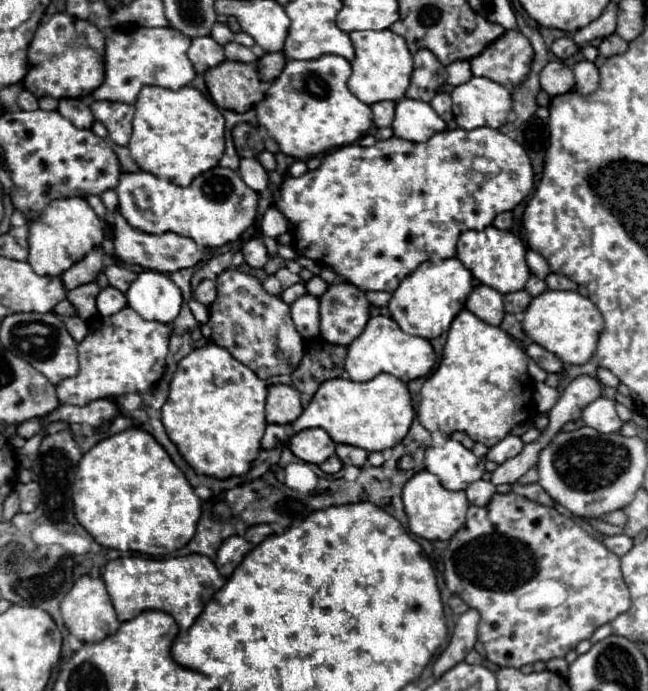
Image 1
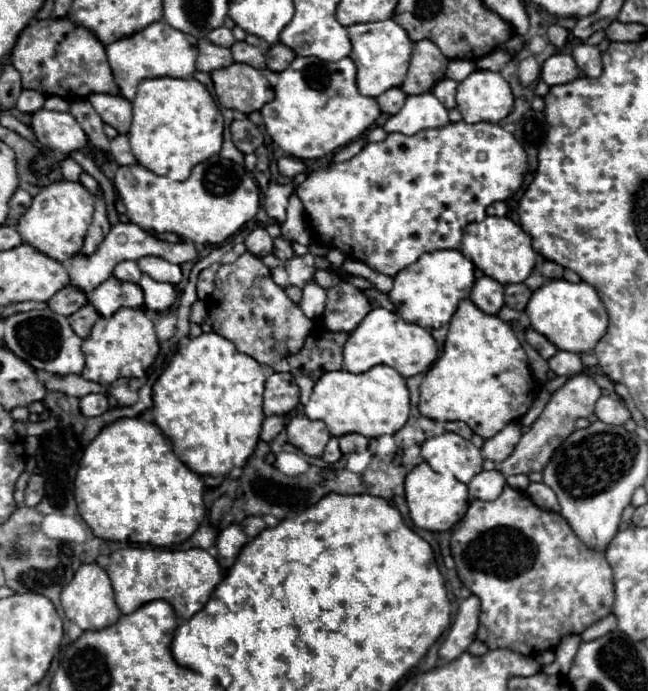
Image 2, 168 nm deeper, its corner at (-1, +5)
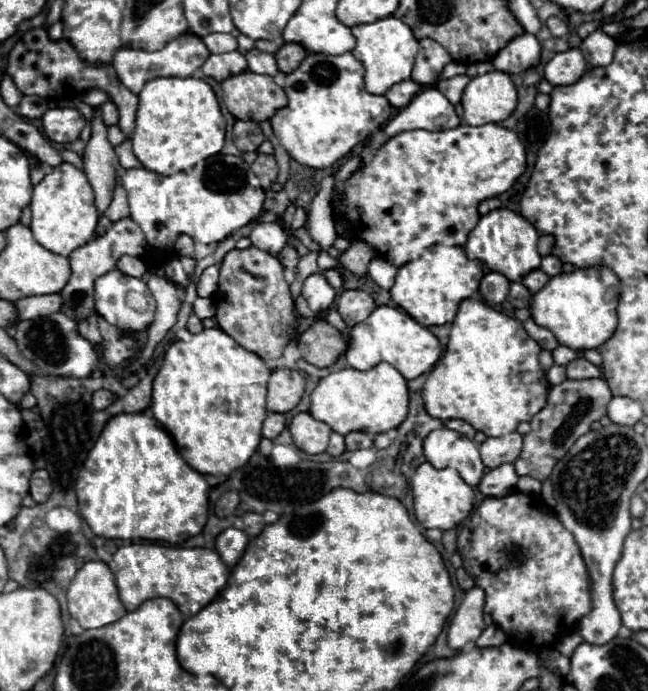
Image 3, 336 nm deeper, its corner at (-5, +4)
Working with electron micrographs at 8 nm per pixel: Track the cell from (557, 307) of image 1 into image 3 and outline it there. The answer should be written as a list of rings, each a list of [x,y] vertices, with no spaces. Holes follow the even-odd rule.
[[[609,267],[575,269],[573,273],[551,277],[547,287],[533,295],[531,317],[537,325],[547,327],[561,345],[575,351],[587,351],[597,349],[613,335],[617,327],[617,301],[619,279]]]

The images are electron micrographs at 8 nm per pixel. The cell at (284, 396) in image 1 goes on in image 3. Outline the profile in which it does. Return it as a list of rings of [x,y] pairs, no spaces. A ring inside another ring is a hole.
[[[275,369],[267,385],[267,411],[287,413],[297,407],[303,397],[305,377],[299,371]]]

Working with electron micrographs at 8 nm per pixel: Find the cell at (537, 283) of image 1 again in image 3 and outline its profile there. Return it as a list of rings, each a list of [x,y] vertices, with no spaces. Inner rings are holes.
[[[535,269],[535,271],[531,271],[529,275],[523,277],[523,285],[525,285],[531,293],[537,293],[547,281],[549,281],[549,277],[547,277],[541,269]]]

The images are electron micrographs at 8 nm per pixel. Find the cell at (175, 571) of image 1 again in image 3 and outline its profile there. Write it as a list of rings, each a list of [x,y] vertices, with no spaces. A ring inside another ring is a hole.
[[[155,542],[119,547],[109,567],[117,579],[119,597],[127,611],[135,611],[135,607],[147,599],[167,597],[185,617],[199,613],[207,603],[211,603],[229,579],[229,567],[219,559],[217,551],[203,547],[187,549],[157,545]]]

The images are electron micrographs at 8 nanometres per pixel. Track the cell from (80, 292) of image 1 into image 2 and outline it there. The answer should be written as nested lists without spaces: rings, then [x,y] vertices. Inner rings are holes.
[[[65,286],[61,288],[53,298],[47,300],[47,306],[55,312],[55,314],[63,314],[63,316],[71,316],[75,310],[79,310],[83,304],[87,304],[87,296],[81,290],[75,290],[73,286]]]

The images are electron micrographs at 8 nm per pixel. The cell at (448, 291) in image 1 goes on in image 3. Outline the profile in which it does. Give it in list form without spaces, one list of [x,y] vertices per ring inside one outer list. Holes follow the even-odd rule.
[[[435,245],[429,247],[419,259],[399,267],[395,285],[389,291],[391,291],[391,299],[401,309],[405,309],[419,325],[423,327],[445,325],[453,321],[459,303],[477,293],[481,277],[483,277],[481,263],[477,261],[475,265],[475,261],[471,261],[465,255],[463,247]]]

